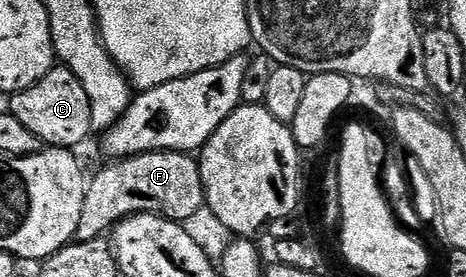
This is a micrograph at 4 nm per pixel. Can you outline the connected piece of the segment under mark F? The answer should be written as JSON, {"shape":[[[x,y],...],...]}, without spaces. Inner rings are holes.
{"shape":[[[151,151],[117,159],[87,180],[75,242],[107,236],[117,223],[130,215],[157,212],[167,219],[183,221],[206,206],[200,164],[182,151]]]}

